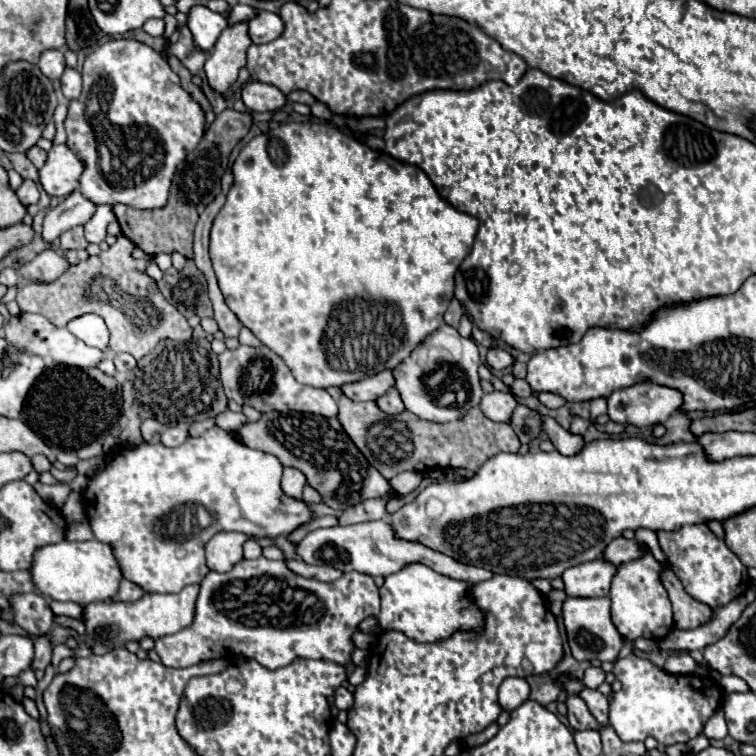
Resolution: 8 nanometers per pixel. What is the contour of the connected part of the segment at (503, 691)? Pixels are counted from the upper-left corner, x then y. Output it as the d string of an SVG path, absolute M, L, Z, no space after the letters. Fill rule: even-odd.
M506 677L498 689L498 701L504 711L512 711L520 707L530 695L530 685L520 677Z

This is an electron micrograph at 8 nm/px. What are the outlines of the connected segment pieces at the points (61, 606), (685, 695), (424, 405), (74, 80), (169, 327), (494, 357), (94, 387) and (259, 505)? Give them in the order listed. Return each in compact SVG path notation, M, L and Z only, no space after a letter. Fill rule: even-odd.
M50 601L54 615L68 615L78 621L84 621L84 605L78 603L60 603L60 601Z
M630 653L624 659L614 663L612 673L622 683L622 689L612 695L610 699L610 725L614 727L616 735L622 741L644 741L646 737L654 737L658 747L674 745L674 743L688 743L690 739L698 737L706 725L706 721L720 709L722 705L722 691L712 677L702 675L672 675L660 667L656 667L650 659L638 657ZM680 705L696 705L692 709L692 721L696 721L696 735L680 735ZM668 737L674 737L674 743L664 743Z
M440 325L440 329L436 329L434 333L430 333L418 347L412 349L410 357L404 359L400 365L396 365L392 369L392 375L394 375L394 381L396 381L396 389L400 391L400 397L402 397L402 403L404 407L422 417L422 419L428 419L428 421L436 421L436 423L444 423L444 421L452 421L456 417L460 417L466 409L470 407L476 407L480 403L480 397L482 397L482 389L480 389L480 379L478 379L478 367L480 367L480 353L478 353L478 347L472 339L464 339L454 327L450 325ZM440 363L452 363L456 365L458 369L464 371L466 375L466 387L468 387L468 399L464 401L464 409L462 407L442 407L438 405L430 395L428 395L428 389L424 387L422 379L426 373L434 371Z
M66 67L66 71L60 77L60 81L62 81L62 93L66 95L66 99L72 99L72 97L78 97L80 95L82 79L80 79L80 73L76 69Z
M126 237L102 251L96 257L72 265L64 275L60 275L50 285L26 283L18 289L16 303L22 313L40 313L56 327L64 327L72 317L80 313L100 313L110 331L112 351L126 351L136 359L148 355L162 339L188 341L192 337L192 327L186 317L164 299L156 281L146 275L144 265L132 257L136 245Z
M488 349L488 355L486 355L486 365L492 367L492 369L506 369L514 363L512 355L504 349Z
M58 365L46 369L32 385L26 405L24 421L26 425L48 445L64 451L76 451L98 437L106 437L110 427L120 419L122 391L114 377L102 373L100 369L78 369Z
M212 427L200 437L188 437L180 447L142 441L136 447L116 449L106 467L88 477L82 497L94 537L112 545L112 553L124 579L132 581L146 593L178 593L186 585L200 583L208 575L210 569L204 561L204 545L212 535L220 531L240 531L256 539L278 537L310 521L310 511L304 501L288 501L288 497L280 497L282 469L280 461L270 453L250 449L238 443L228 431ZM194 505L202 505L210 513L212 523L206 529L198 527Z

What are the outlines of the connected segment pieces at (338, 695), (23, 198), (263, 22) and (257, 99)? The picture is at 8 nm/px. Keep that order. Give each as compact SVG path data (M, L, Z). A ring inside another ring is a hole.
M338 687L336 693L334 693L334 703L336 703L338 709L348 711L354 705L354 695L346 687Z
M24 181L22 187L16 191L16 195L18 195L20 203L22 203L26 209L28 209L30 205L38 203L38 187L36 187L34 181Z
M260 11L260 17L252 17L250 33L254 43L270 43L276 37L280 37L282 31L284 31L284 21L280 19L278 13Z
M248 81L242 87L242 101L250 111L278 111L286 105L286 95L274 85L260 81Z

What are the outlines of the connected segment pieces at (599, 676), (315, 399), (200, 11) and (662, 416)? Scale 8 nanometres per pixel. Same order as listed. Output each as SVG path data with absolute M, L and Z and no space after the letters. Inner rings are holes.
M588 667L584 671L584 679L582 683L588 687L588 689L596 689L600 683L604 683L604 671L600 667Z
M238 345L236 349L226 349L218 355L220 363L220 381L228 399L234 399L238 405L250 403L256 411L300 411L300 413L314 413L322 417L338 415L336 401L330 397L326 389L316 389L302 385L294 379L288 365L266 345L248 347Z
M196 5L188 13L188 29L192 31L194 43L204 51L212 51L216 39L226 27L228 27L228 19L220 13L210 11L208 7Z
M632 385L632 389L618 389L608 397L608 417L616 423L634 425L634 427L648 427L664 423L676 409L680 407L680 393L676 389L664 389L662 385Z

